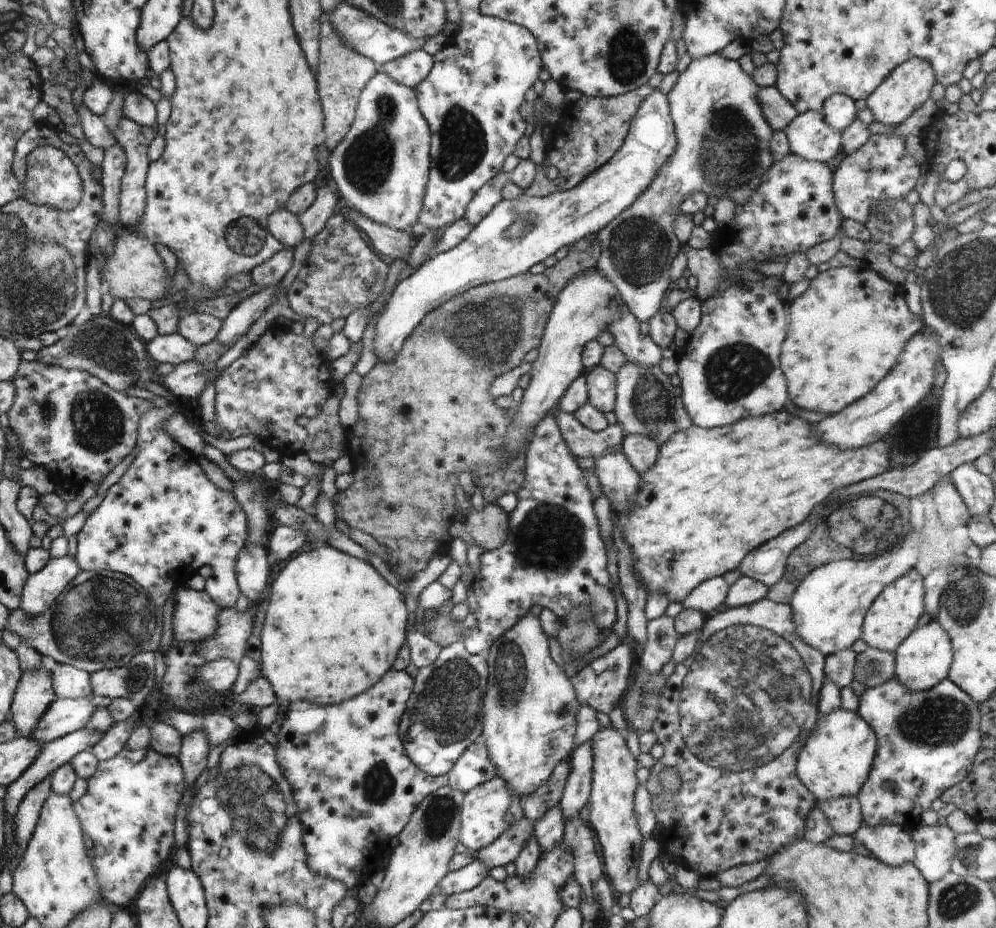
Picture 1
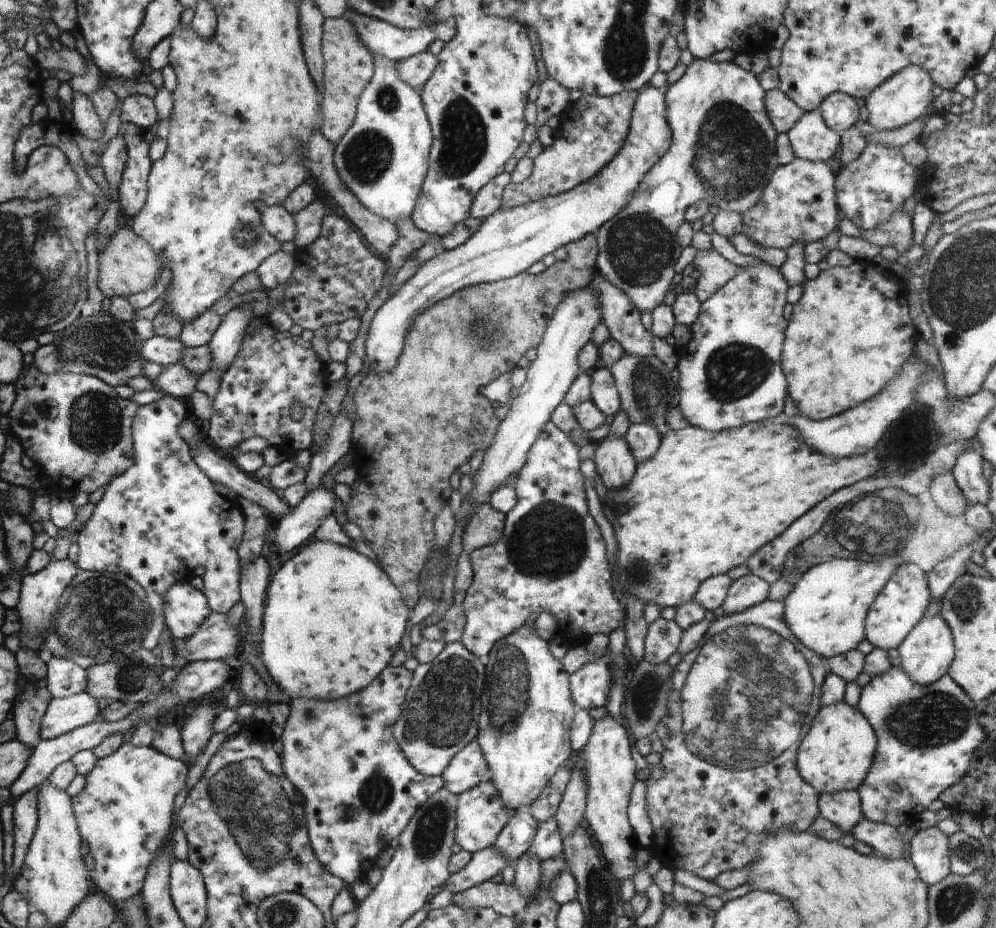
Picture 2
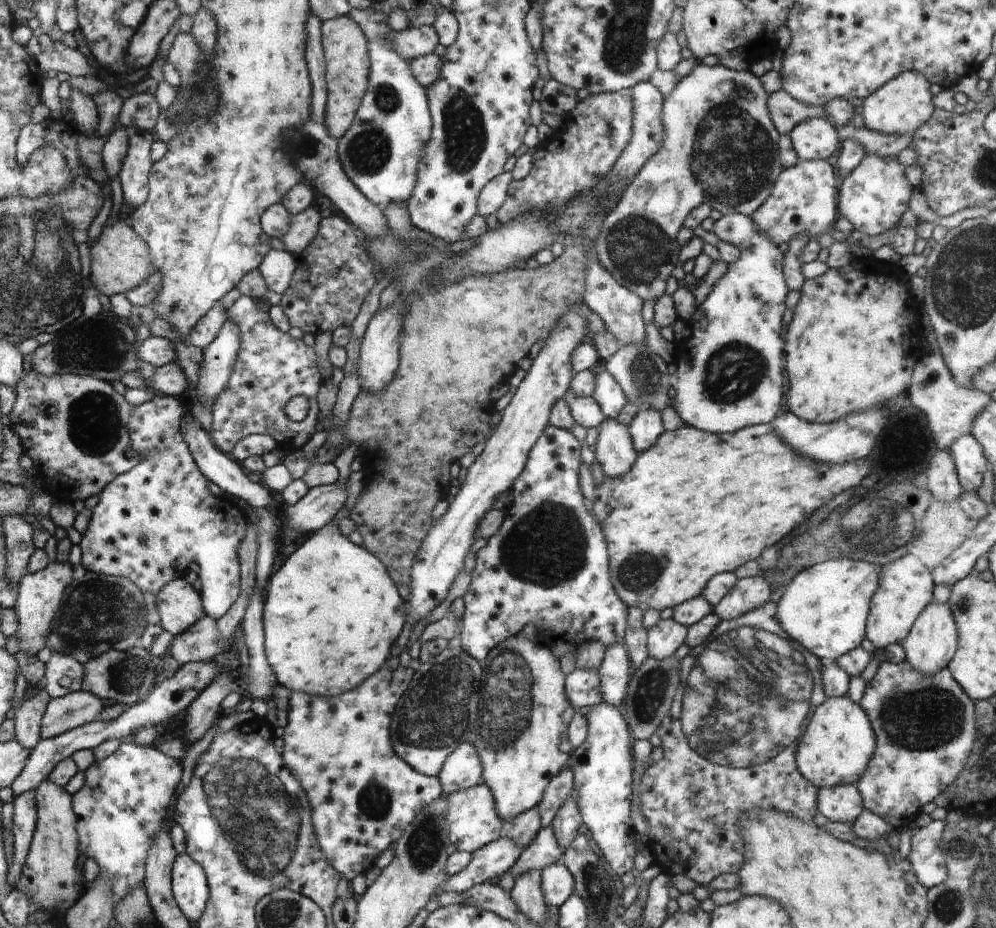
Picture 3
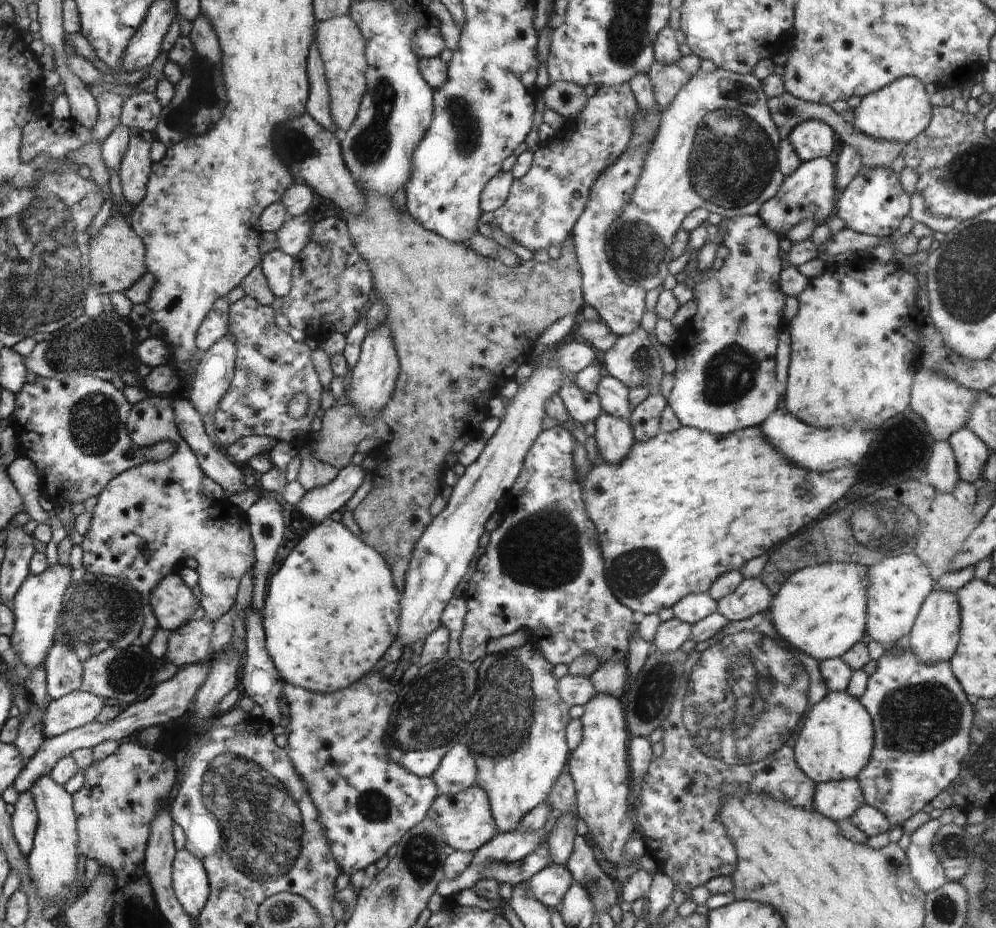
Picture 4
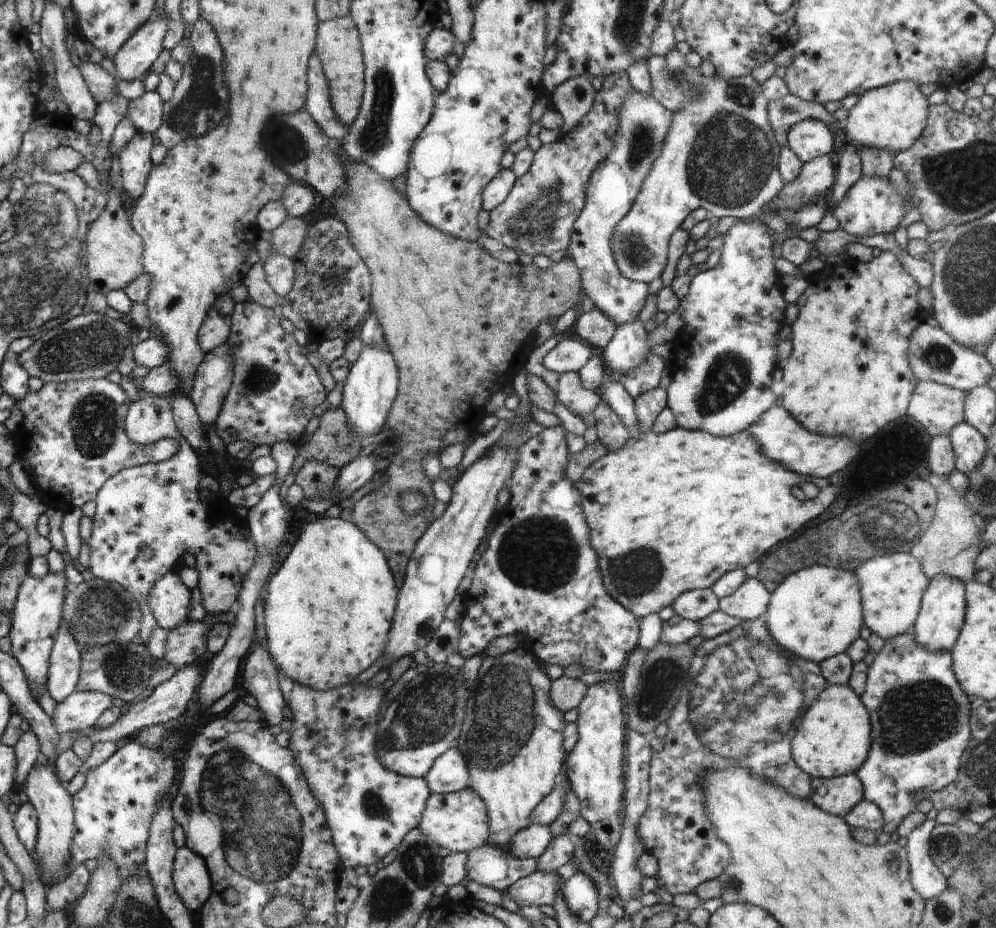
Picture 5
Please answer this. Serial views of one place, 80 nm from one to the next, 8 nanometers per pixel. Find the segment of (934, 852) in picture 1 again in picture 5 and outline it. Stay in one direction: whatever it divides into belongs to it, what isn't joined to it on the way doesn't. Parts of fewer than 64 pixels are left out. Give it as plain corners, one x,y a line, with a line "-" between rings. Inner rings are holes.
926,819
910,832
905,846
912,886
925,901
938,896
947,887
947,877
933,863
929,851
928,839
936,825
934,819

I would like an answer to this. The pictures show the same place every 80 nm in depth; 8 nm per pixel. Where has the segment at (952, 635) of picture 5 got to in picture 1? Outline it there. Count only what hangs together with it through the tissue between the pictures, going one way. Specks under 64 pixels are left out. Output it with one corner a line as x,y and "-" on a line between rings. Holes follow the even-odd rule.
936,620
914,629
895,650
895,678
910,692
934,688
946,679
953,659
951,640

